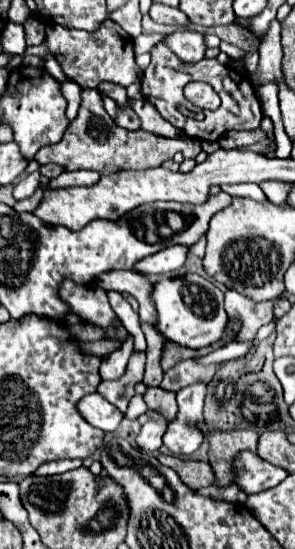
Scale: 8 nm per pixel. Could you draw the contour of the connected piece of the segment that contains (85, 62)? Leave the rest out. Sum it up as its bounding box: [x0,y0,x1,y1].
[48,20,142,88]

